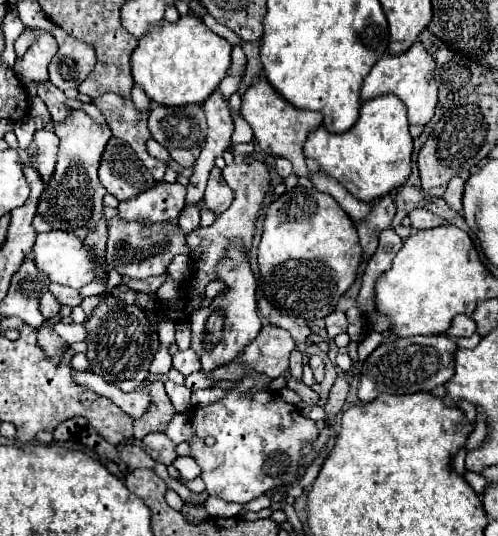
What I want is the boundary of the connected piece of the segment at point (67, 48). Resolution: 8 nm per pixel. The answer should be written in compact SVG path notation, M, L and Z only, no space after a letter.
M38 19L38 27L46 29L58 43L58 53L52 57L48 67L50 83L62 91L78 87L94 69L94 49L88 43L70 37L66 31L62 31L48 19Z

